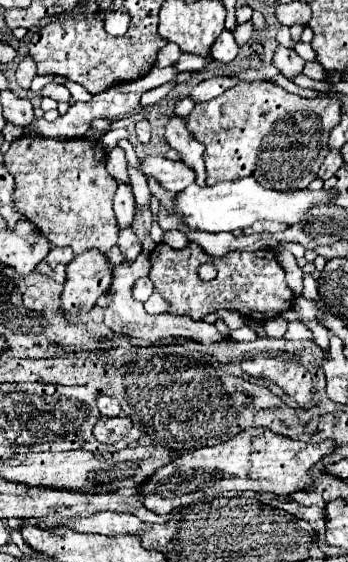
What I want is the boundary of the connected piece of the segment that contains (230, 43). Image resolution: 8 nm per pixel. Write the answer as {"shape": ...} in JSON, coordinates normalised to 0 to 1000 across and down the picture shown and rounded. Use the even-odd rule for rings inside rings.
{"shape":[[[641,53],[641,60],[618,71],[618,78],[606,82],[606,100],[641,114],[664,110],[687,93],[687,82],[670,68],[670,57],[664,53]]]}

